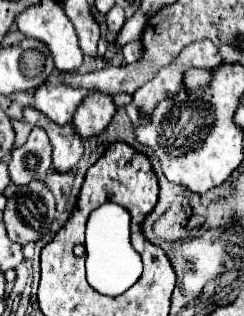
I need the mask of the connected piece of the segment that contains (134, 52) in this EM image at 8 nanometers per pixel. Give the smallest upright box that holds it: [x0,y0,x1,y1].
[124,41,142,63]

